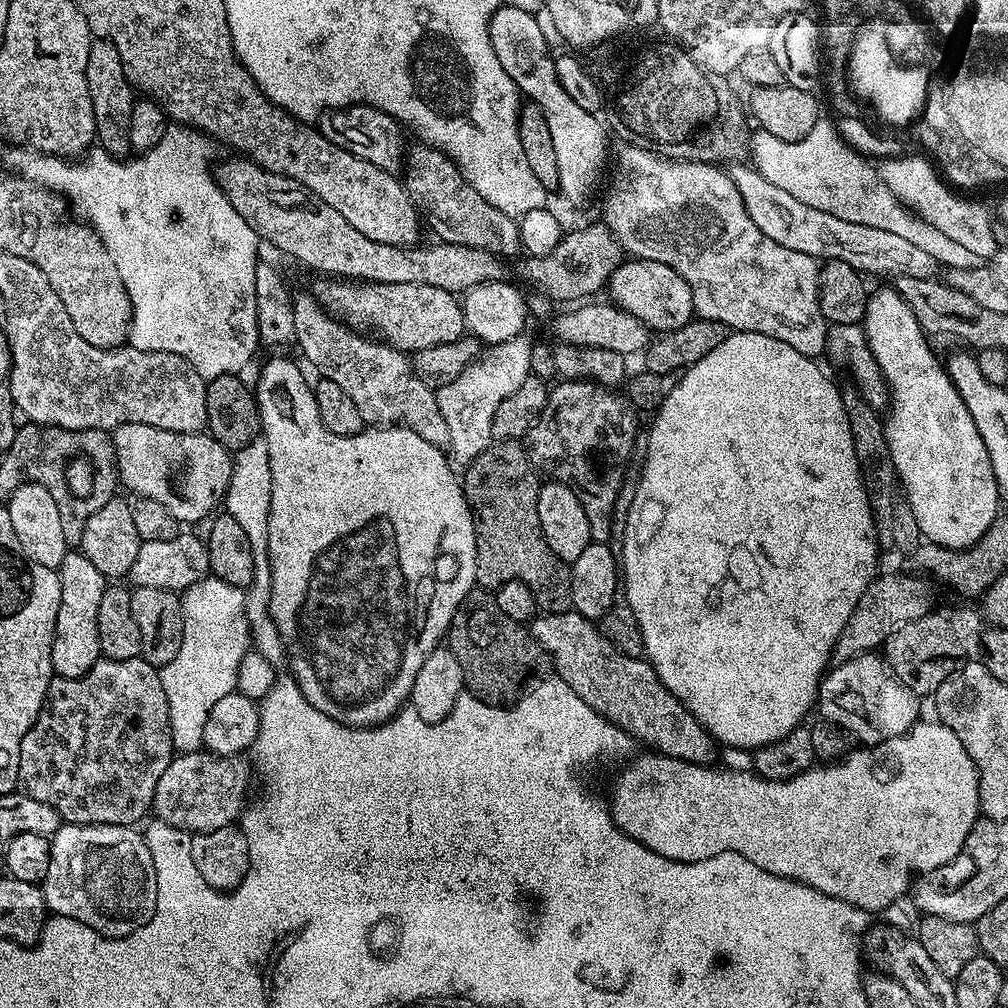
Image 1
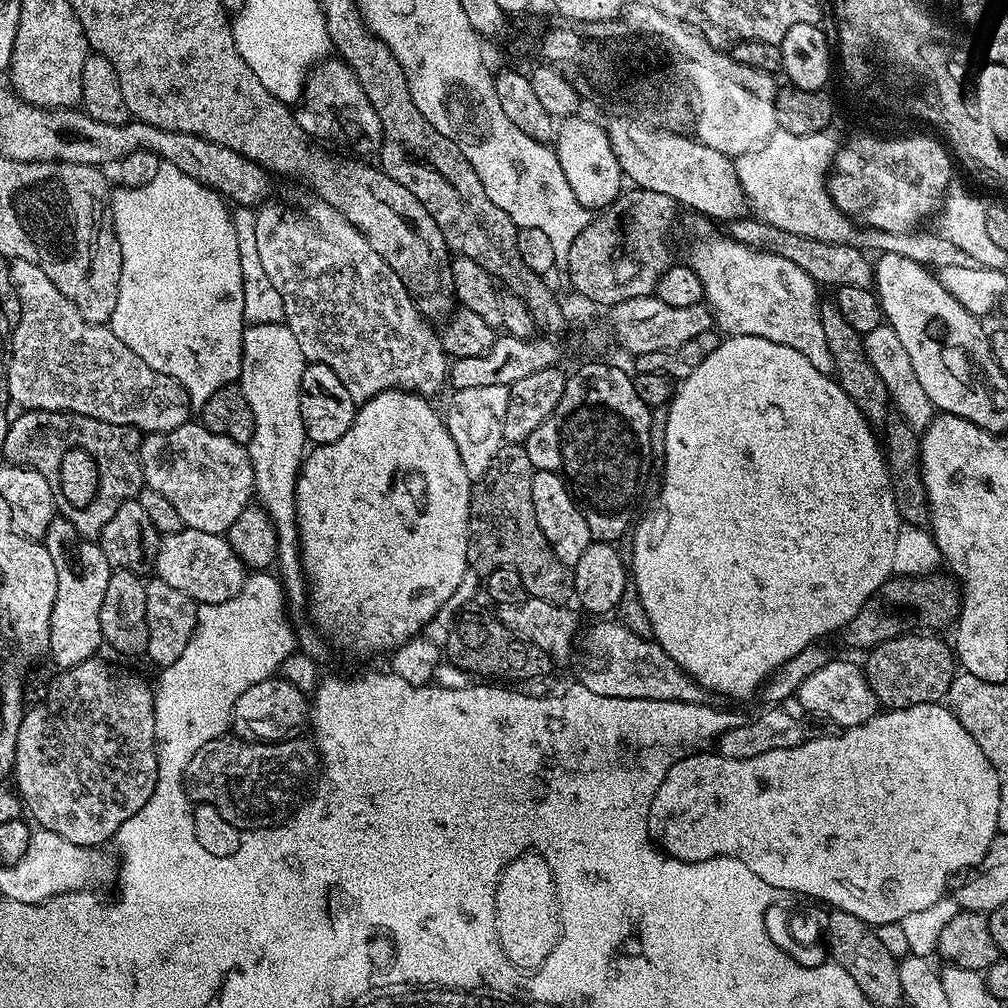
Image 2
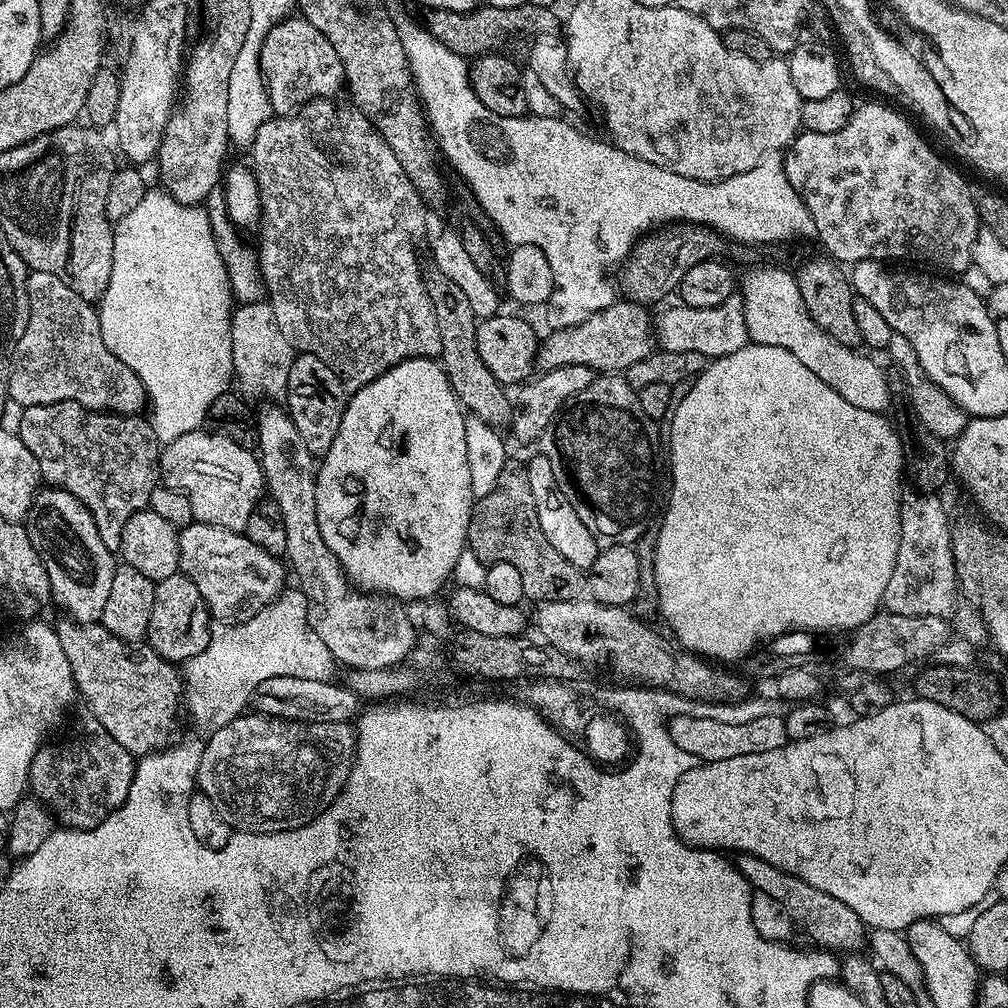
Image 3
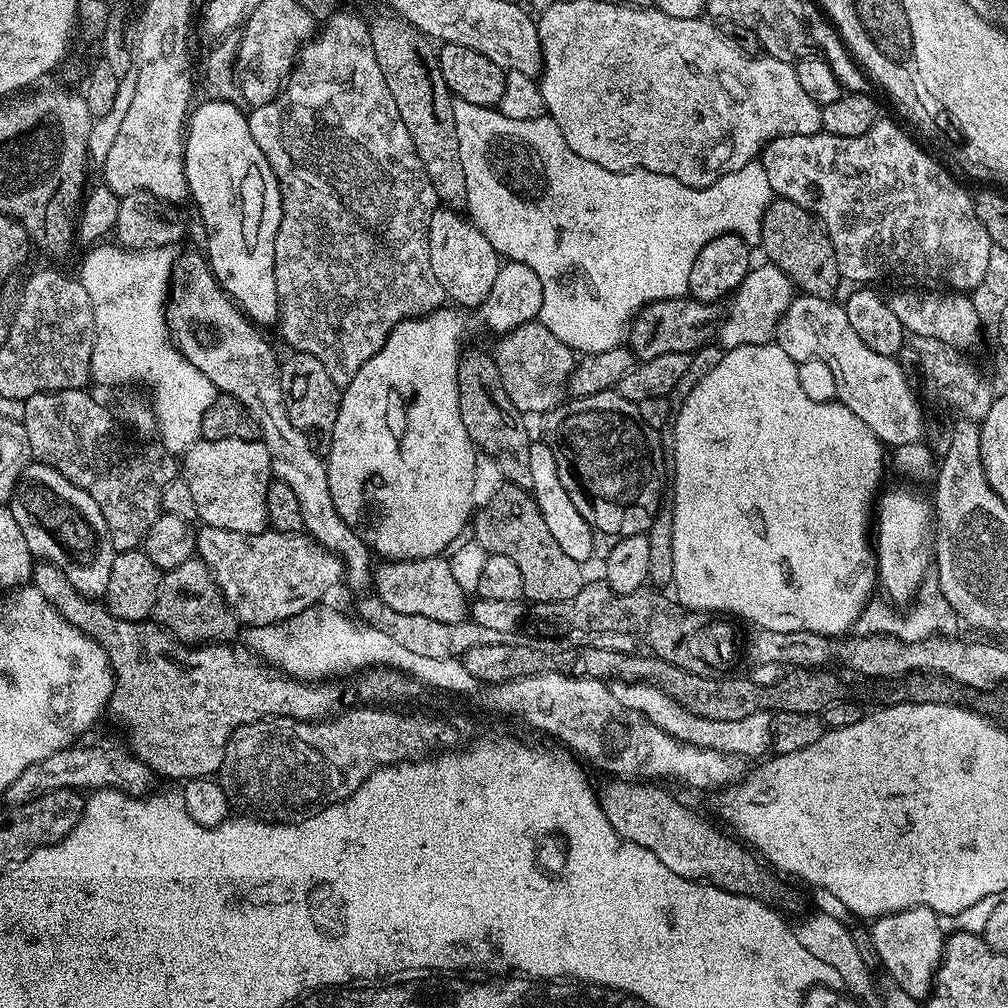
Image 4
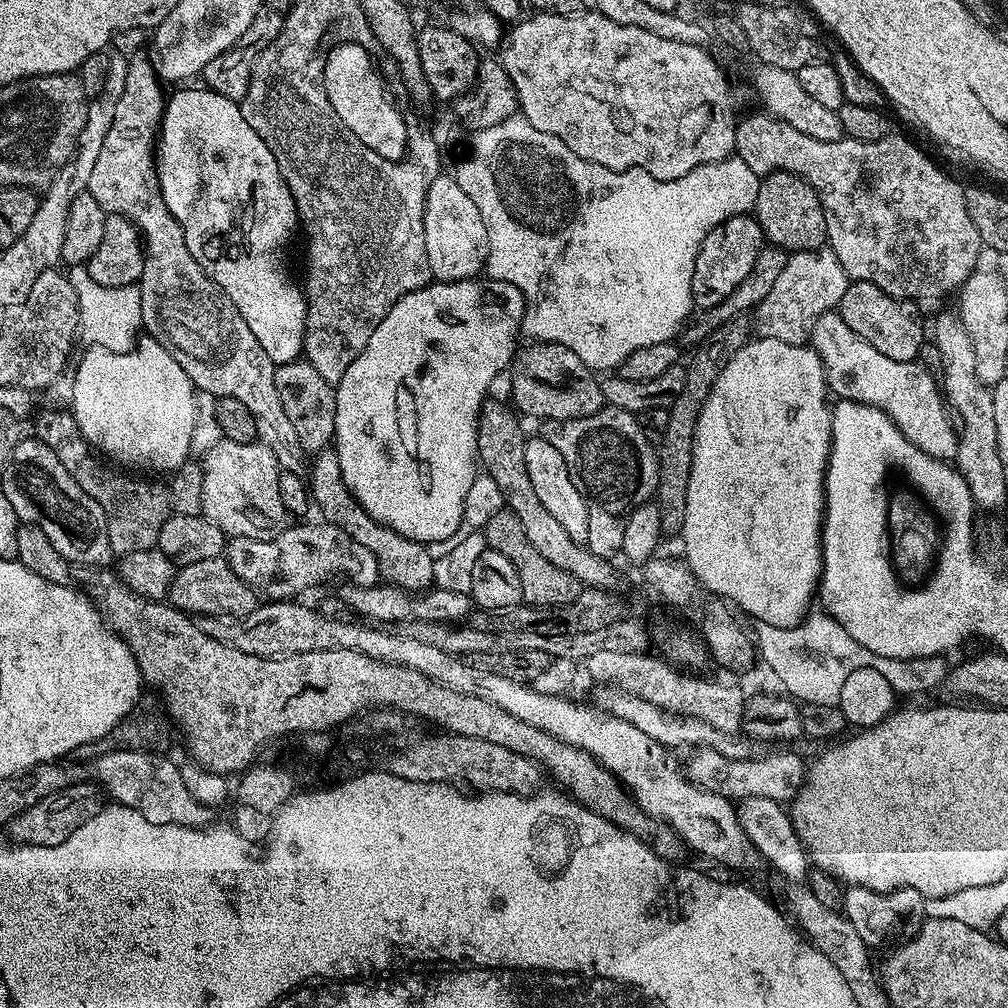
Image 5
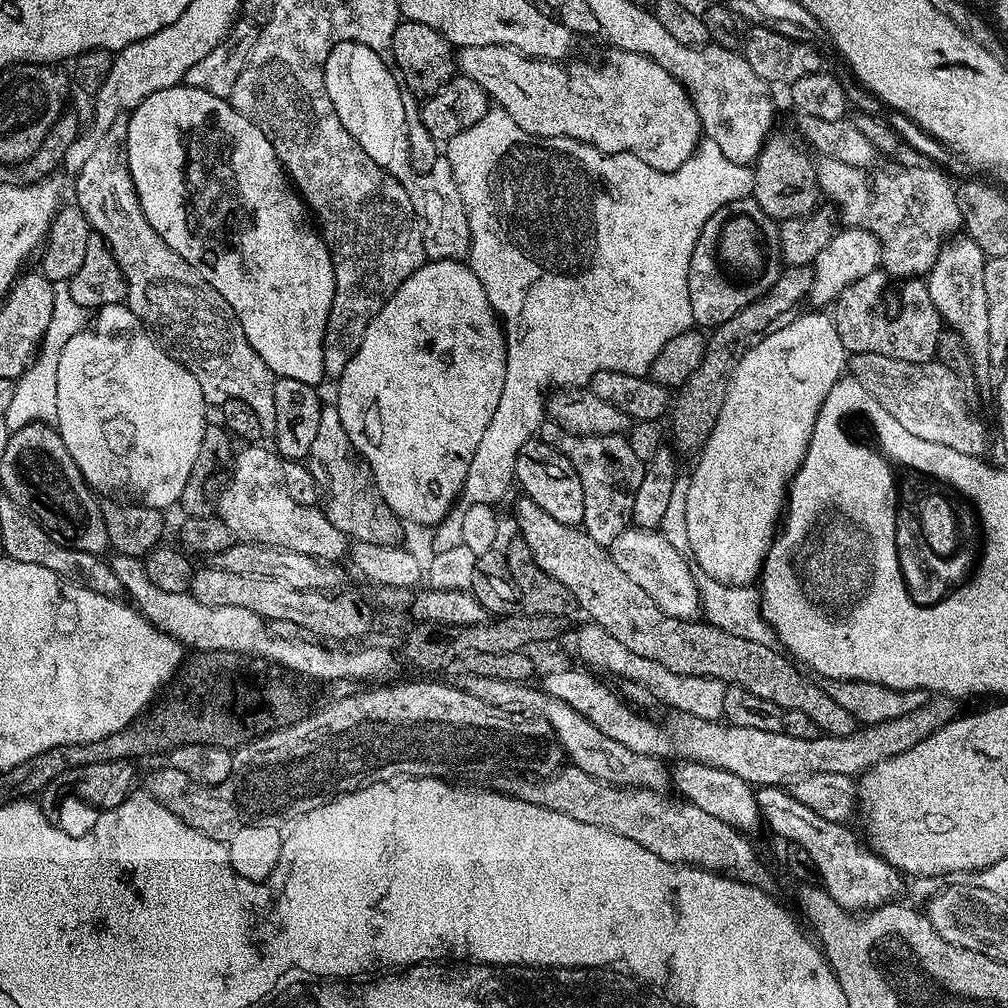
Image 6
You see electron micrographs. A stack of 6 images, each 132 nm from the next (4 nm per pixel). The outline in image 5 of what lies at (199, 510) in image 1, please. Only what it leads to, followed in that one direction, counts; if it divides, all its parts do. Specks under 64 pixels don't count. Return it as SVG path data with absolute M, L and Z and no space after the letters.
M222 438L202 457L202 467L202 515L220 527L225 537L256 536L259 540L269 540L285 527L286 513L282 506L282 494L278 494L278 478L282 469L274 458L274 450L259 442L247 444Z

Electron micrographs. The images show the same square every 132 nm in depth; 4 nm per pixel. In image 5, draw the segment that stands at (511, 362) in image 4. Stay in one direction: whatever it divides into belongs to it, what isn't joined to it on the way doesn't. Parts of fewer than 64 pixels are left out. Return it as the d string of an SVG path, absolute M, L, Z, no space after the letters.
M532 342L529 348L521 347L511 365L512 400L517 413L525 417L537 416L537 421L573 420L586 418L599 408L605 407L600 380L592 369L585 366L582 358L561 344Z

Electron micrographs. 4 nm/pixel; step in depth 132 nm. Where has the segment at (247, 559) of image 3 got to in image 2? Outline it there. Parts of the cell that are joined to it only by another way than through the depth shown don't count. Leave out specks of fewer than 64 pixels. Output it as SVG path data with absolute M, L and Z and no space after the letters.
M184 528L163 537L156 550L155 575L166 586L182 590L197 605L221 604L234 598L242 590L246 579L244 563L234 554L223 535L206 534L202 530Z

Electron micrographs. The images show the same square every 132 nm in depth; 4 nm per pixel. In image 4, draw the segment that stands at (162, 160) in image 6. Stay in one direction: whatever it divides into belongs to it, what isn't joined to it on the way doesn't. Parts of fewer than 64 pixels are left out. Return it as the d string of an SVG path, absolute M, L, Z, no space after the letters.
M208 98L204 102L205 104L200 105L197 103L191 109L186 121L184 173L191 203L196 203L196 208L204 219L208 267L212 269L220 287L239 305L245 316L260 326L275 325L280 318L278 286L274 282L274 238L282 222L280 187L270 162L266 162L266 154L258 150L258 142L254 142L254 134L250 134L245 109L230 100Z

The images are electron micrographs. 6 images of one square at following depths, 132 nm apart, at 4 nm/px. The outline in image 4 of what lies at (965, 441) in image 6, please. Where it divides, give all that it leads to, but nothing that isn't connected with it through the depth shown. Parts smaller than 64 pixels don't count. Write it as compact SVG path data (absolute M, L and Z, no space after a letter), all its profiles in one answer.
M803 294L792 299L786 314L780 319L780 324L776 328L775 339L780 348L786 350L786 354L790 354L790 358L797 362L817 360L818 363L825 364L829 374L832 375L832 384L836 387L835 399L846 405L854 414L858 414L858 418L862 418L862 422L866 422L866 426L874 430L881 444L897 446L923 441L924 416L920 413L920 404L916 401L911 386L908 385L907 374L900 369L901 361L886 354L874 354L874 350L870 350L870 346L866 346L866 342L862 342L862 338L858 338L858 334L850 326L843 303L835 304L836 302L832 298L823 300L817 296Z

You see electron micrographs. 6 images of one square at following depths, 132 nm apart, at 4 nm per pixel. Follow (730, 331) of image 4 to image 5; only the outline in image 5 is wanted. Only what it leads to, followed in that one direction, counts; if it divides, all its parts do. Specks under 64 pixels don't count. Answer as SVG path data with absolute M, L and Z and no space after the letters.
M825 246L815 252L793 252L786 266L774 281L770 294L754 310L750 324L761 340L774 338L778 342L804 344L812 325L826 312L839 309L842 294L846 294L850 279L842 270L842 262Z

